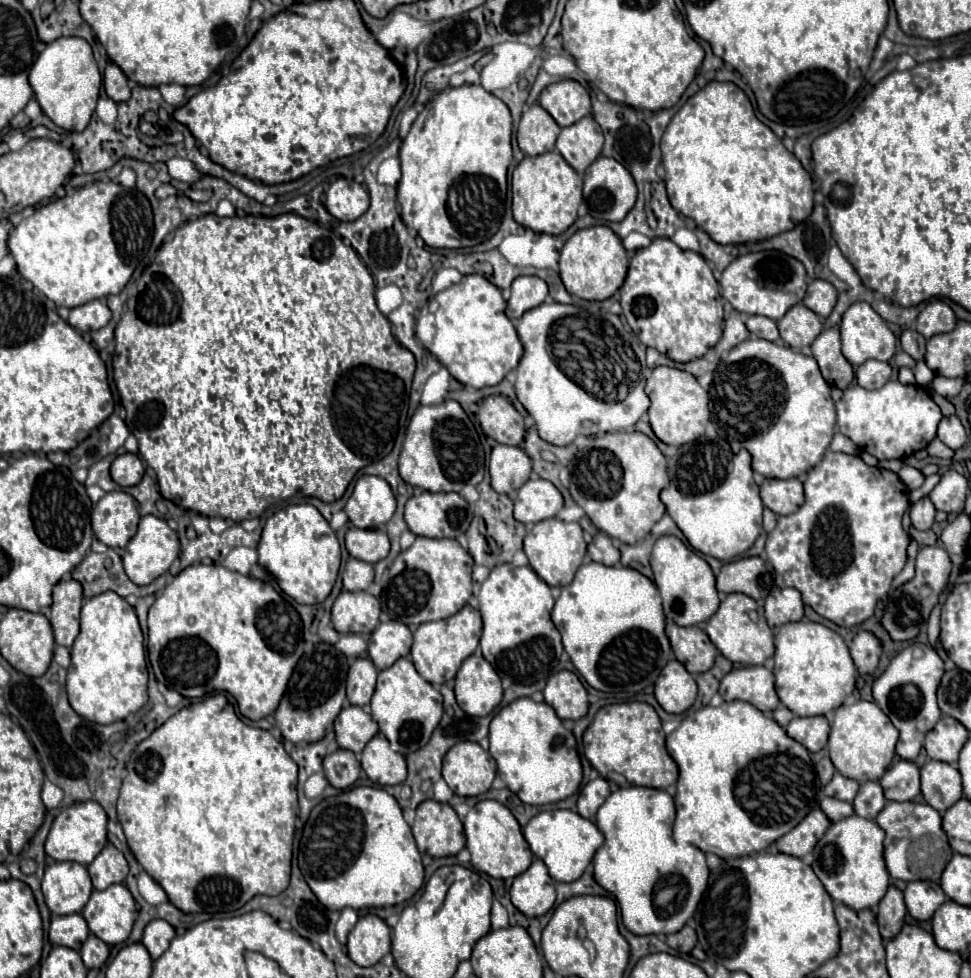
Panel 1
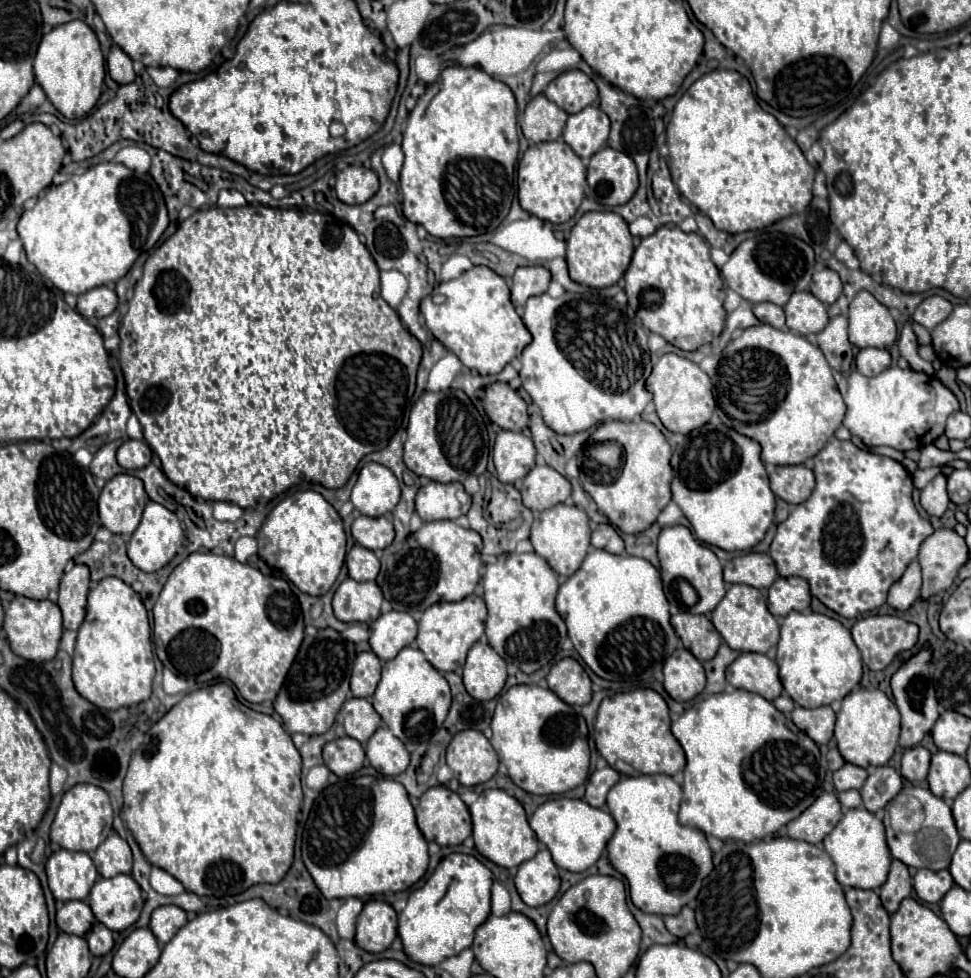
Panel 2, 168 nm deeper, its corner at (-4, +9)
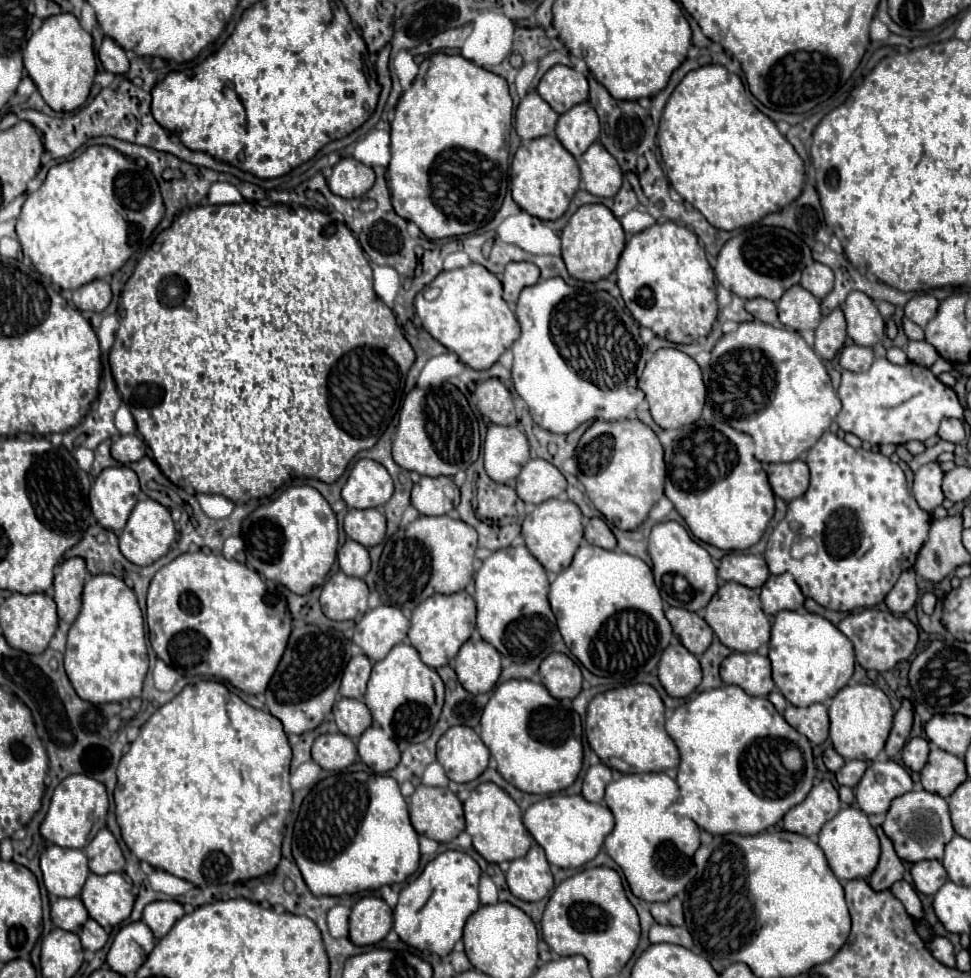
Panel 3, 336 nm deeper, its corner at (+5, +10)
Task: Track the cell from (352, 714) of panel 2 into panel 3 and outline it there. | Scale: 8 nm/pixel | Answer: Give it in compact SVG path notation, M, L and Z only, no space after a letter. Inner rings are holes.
M341 698L333 706L333 720L341 734L349 738L357 738L371 726L371 712L367 710L365 702L355 698Z

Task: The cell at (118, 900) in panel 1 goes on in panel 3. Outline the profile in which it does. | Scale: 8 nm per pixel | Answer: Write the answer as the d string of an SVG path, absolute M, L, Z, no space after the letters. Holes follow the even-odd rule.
M89 874L81 900L89 916L103 928L113 928L125 922L133 910L133 890L123 874Z

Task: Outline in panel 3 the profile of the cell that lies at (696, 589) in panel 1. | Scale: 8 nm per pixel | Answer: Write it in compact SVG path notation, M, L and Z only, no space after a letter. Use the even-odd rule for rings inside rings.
M661 522L661 524L655 524L653 530L651 530L651 536L649 536L649 556L653 560L653 576L655 576L655 582L663 588L665 592L665 580L667 580L667 574L669 576L683 576L689 586L693 588L693 600L687 602L687 610L695 612L699 608L705 608L707 602L713 598L713 594L717 592L717 570L713 566L713 561L709 552L698 544L691 536L689 532L677 524L677 522Z

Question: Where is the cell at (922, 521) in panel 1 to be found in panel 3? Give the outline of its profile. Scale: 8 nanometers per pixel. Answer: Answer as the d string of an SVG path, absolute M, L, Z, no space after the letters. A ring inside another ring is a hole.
M935 462L921 466L919 472L915 474L915 482L913 482L913 490L911 490L913 498L929 514L937 506L941 506L941 502L945 498L941 492L941 480L943 480L943 472L941 472L939 464L935 464Z

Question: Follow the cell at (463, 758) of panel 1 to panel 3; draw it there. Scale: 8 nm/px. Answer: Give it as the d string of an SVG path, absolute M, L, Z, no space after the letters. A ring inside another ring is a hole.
M469 726L449 728L437 742L437 760L453 782L479 778L489 764L489 750Z

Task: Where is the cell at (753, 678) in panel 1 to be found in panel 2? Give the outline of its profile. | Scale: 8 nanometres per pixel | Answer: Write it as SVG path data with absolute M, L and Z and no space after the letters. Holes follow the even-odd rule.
M740 653L726 669L726 679L736 689L758 693L768 701L774 701L782 693L778 665L762 653Z

